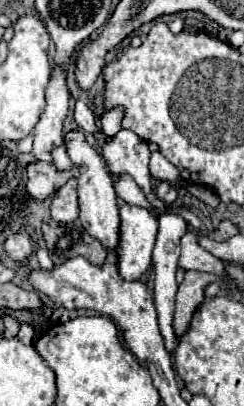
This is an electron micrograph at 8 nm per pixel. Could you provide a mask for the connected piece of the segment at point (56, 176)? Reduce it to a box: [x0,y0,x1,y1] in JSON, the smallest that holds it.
[25,161,79,203]

